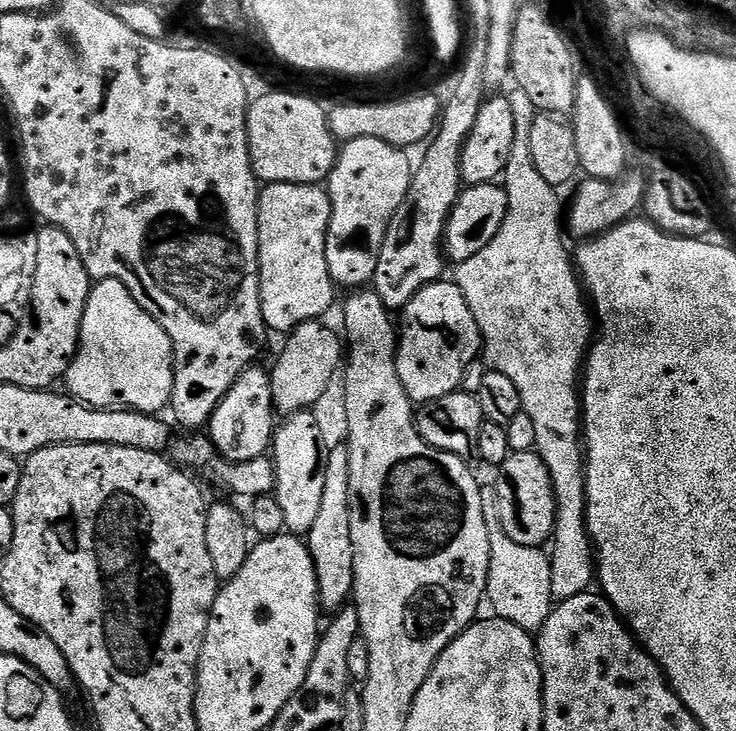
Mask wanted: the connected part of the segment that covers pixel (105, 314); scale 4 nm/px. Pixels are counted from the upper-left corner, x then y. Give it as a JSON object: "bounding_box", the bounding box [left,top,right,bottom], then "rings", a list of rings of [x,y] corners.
{"bounding_box":[66,281,175,414],"rings":[[[99,281],[88,296],[80,344],[66,377],[67,391],[91,408],[131,408],[133,412],[160,414],[172,403],[175,381],[172,340],[166,330],[122,281]]]}

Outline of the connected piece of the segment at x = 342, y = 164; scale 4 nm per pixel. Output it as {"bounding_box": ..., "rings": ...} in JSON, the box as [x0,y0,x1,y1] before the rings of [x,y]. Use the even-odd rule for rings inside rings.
{"bounding_box":[326,138,414,290],"rings":[[[358,138],[357,140],[350,140],[339,149],[336,157],[336,165],[332,167],[332,172],[328,175],[326,181],[328,197],[332,203],[332,217],[330,218],[330,226],[328,227],[330,234],[326,238],[326,266],[330,266],[330,274],[337,285],[343,286],[343,284],[345,284],[348,290],[360,290],[365,286],[371,285],[372,279],[374,278],[374,270],[378,270],[378,254],[382,250],[382,242],[386,238],[386,230],[390,226],[390,222],[394,218],[398,206],[402,206],[402,202],[410,190],[414,164],[413,161],[408,161],[408,155],[409,153],[405,151],[405,149],[396,148],[390,142],[382,142],[378,138]]]}

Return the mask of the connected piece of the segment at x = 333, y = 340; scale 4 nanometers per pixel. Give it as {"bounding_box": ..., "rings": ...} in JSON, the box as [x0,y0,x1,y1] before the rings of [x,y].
{"bounding_box":[270,320,346,414],"rings":[[[307,320],[302,326],[298,326],[294,331],[287,333],[284,349],[280,352],[280,357],[276,360],[276,365],[270,368],[273,388],[273,402],[275,411],[282,414],[293,412],[303,412],[315,409],[316,403],[328,392],[328,387],[332,384],[332,379],[337,379],[338,373],[342,368],[342,357],[345,355],[346,348],[336,337],[336,332],[332,328],[327,328],[320,320]]]}

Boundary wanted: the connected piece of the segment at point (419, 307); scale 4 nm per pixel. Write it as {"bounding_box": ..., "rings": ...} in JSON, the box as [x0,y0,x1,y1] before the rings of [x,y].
{"bounding_box":[396,278,482,406],"rings":[[[448,278],[436,280],[410,298],[402,316],[404,325],[401,323],[398,328],[396,369],[406,394],[423,406],[457,391],[464,383],[466,370],[482,352],[478,322],[474,322],[460,287]]]}

